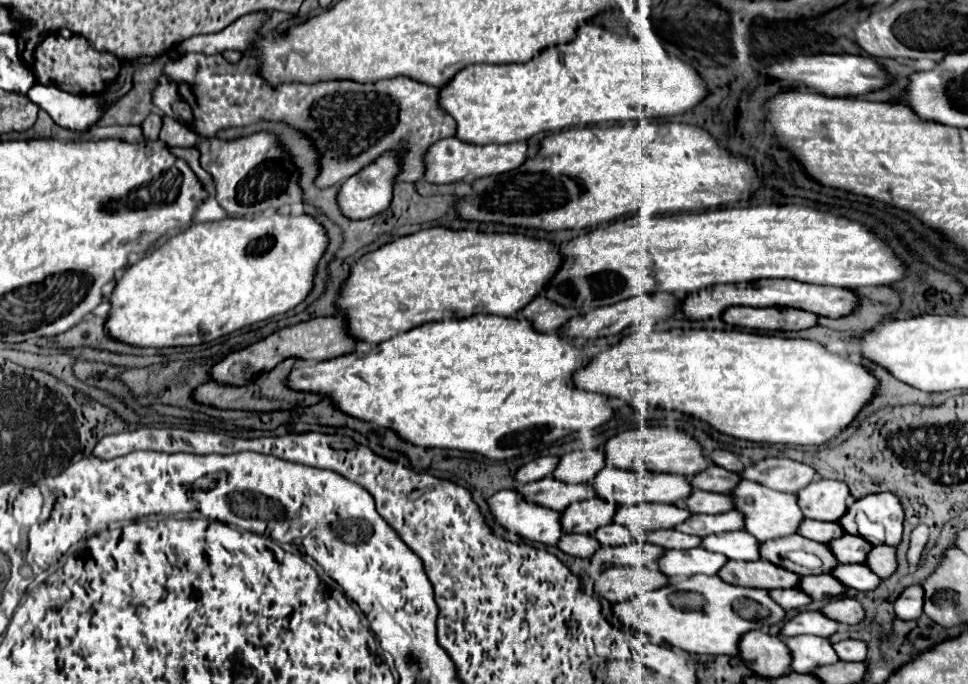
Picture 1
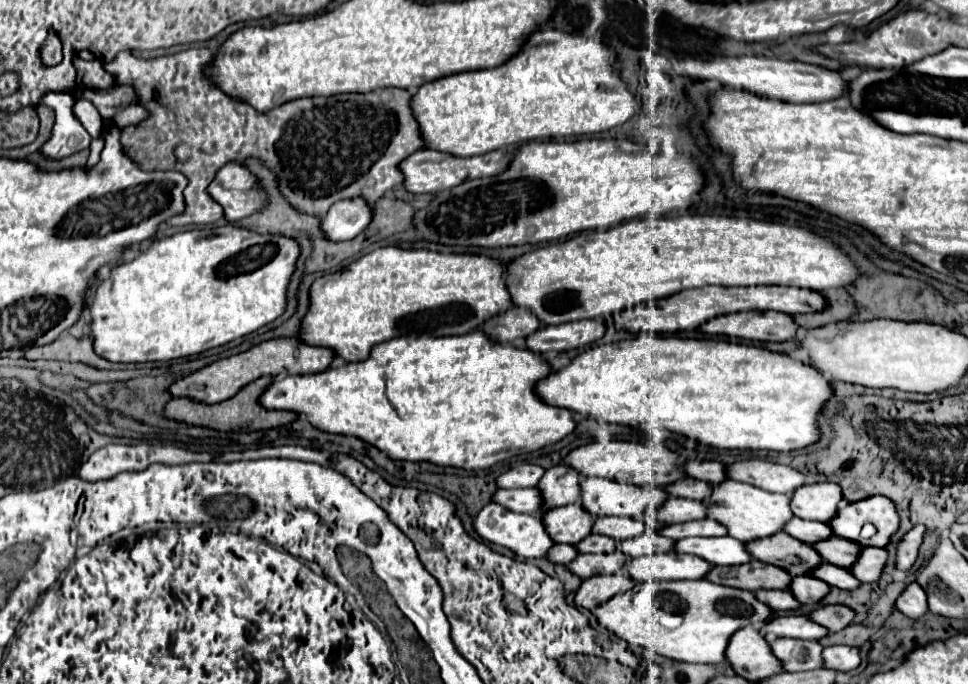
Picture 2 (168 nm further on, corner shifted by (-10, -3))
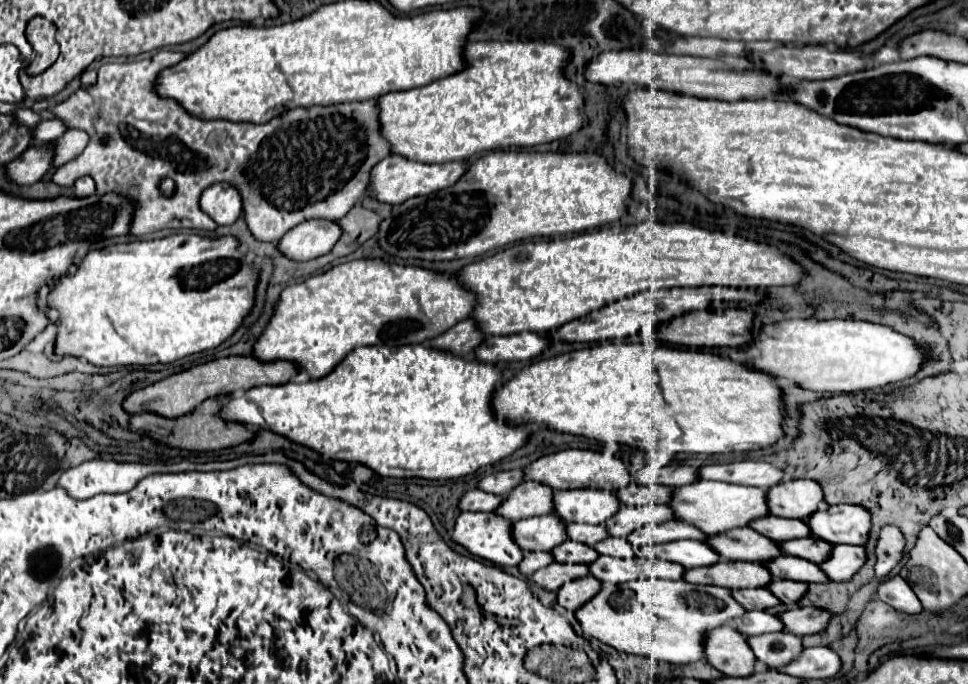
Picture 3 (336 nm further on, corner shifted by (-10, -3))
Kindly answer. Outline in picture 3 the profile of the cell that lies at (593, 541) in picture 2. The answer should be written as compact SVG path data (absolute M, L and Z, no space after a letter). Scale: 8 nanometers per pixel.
M574 540L560 544L558 548L552 550L552 554L556 562L572 562L572 564L592 564L600 556L592 546Z

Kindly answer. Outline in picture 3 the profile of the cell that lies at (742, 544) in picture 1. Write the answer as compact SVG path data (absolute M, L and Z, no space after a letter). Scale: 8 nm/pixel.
M676 540L666 544L656 544L654 554L662 560L678 562L684 568L710 566L722 560L722 556L708 542L698 542L698 540Z

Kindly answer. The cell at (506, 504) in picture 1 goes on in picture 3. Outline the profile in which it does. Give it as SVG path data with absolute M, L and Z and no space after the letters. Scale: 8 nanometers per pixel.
M462 512L452 530L452 540L468 548L474 556L486 558L498 566L518 566L524 560L526 550L522 550L516 544L512 536L512 528L514 522L504 516L498 516L496 512Z

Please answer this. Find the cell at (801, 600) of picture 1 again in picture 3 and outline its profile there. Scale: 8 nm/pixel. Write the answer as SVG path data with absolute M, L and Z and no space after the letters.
M754 588L754 590L732 590L734 598L746 608L746 610L766 610L772 606L782 604L768 588Z

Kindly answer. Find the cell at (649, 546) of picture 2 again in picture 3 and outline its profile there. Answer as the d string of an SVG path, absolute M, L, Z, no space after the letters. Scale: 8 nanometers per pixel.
M612 536L594 544L594 550L606 556L616 556L616 558L630 558L636 554L636 548L626 538L612 538Z

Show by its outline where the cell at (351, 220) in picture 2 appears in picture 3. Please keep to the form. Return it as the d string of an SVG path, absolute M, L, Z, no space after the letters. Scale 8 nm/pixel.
M306 220L280 238L280 250L292 260L312 260L328 254L340 240L342 228L334 220Z

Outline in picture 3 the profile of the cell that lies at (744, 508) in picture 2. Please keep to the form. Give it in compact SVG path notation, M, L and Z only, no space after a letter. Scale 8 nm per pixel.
M698 480L694 484L680 486L674 492L670 506L674 508L674 512L680 520L690 520L690 524L700 528L708 536L724 534L734 528L744 528L752 520L770 514L766 490L752 488L752 486L728 484L728 482L710 482L710 480Z

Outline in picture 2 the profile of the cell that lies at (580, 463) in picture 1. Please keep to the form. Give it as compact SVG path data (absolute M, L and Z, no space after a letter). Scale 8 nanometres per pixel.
M558 464L544 472L536 488L542 492L542 500L546 500L552 508L574 504L580 498L580 474L564 464Z

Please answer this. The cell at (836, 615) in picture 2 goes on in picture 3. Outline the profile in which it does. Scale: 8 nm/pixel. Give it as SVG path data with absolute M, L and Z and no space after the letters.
M794 608L780 614L780 620L786 624L786 630L796 636L808 636L818 634L828 628L834 614L822 610L822 608Z

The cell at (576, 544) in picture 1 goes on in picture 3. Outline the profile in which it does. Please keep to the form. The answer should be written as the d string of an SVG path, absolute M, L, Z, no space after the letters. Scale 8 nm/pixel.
M528 552L526 560L522 560L522 564L520 564L520 572L522 574L534 574L536 570L546 568L552 562L554 562L552 552Z

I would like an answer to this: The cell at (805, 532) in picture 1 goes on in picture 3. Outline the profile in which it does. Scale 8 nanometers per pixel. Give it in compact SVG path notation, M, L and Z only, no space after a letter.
M764 516L762 520L754 520L750 524L756 532L770 536L772 540L786 542L794 538L808 538L812 536L810 526L804 520L790 520L790 518L778 518L778 516Z

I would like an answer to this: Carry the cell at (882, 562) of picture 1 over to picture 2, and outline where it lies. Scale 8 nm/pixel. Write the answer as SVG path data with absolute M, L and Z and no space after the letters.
M862 548L854 566L850 566L850 574L860 582L876 582L880 578L882 566L886 562L884 548Z

